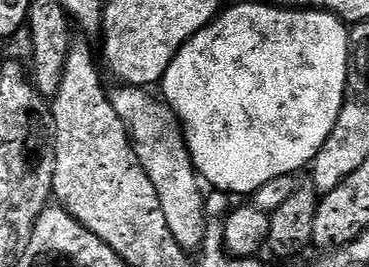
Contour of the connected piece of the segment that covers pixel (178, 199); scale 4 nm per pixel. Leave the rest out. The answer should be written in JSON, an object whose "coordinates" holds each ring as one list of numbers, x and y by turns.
{"coordinates":[[121,86,118,89,118,92,112,93,111,96,115,114,119,114,119,118,124,122,135,154,147,178,151,178,155,194,159,194,163,218,167,218,167,226,175,242,186,250,200,249,205,240,207,200,204,195,201,197,202,185,194,169,189,148,185,145,185,134,177,122,177,116,169,109,168,104,156,95,148,96,145,88]]}

